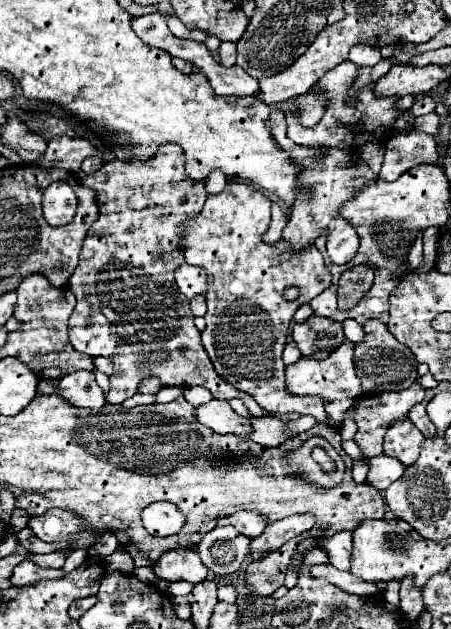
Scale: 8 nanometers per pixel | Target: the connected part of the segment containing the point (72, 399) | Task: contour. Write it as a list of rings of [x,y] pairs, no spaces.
[[[86,370],[72,372],[60,379],[58,389],[66,402],[78,408],[100,410],[106,404],[104,394],[94,380],[94,374]]]

